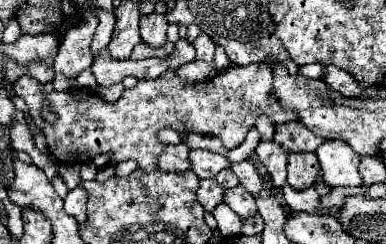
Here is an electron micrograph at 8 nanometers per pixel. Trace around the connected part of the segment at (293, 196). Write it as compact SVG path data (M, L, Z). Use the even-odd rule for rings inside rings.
M285 183L285 185L281 187L281 193L283 193L283 199L285 199L285 203L287 203L289 209L321 215L321 211L319 211L319 197L317 197L315 187L293 189L289 183Z

